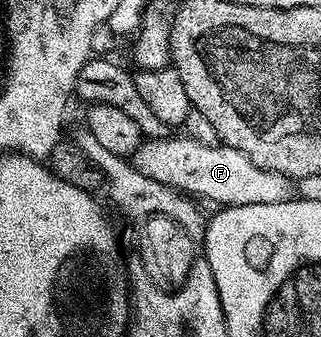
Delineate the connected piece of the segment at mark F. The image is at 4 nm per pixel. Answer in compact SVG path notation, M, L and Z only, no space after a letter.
M188 137L145 139L131 156L131 164L143 177L151 177L190 197L202 195L216 205L275 205L294 198L294 180L283 173L264 171L243 153L224 145L199 145Z

